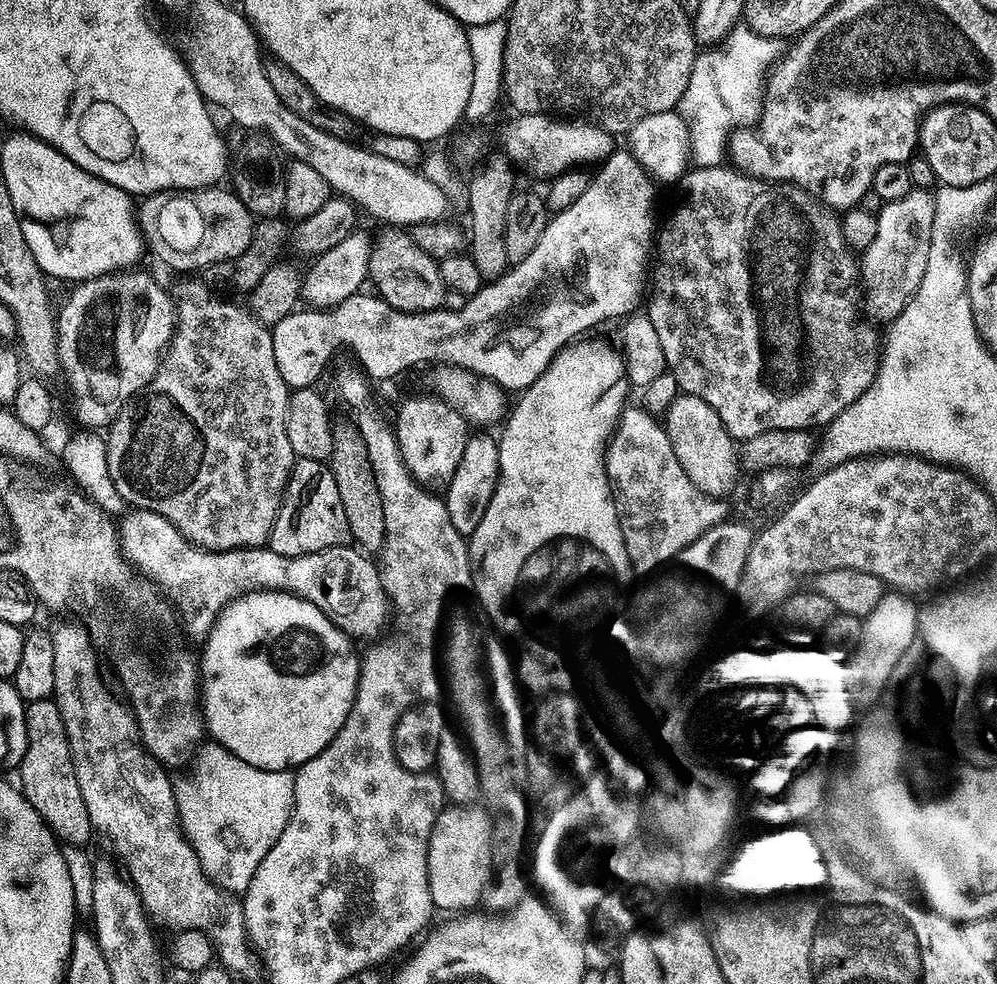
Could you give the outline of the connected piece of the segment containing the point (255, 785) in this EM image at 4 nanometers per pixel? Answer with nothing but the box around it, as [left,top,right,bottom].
[176,742,295,894]

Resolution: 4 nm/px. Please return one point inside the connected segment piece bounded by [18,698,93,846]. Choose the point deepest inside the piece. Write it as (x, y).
(47, 779)

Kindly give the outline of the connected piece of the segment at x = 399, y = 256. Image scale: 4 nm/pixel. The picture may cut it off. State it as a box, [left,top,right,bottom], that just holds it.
[368,230,446,312]

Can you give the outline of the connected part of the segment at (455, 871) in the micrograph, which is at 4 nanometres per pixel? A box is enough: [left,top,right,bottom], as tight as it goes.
[428,806,486,914]

